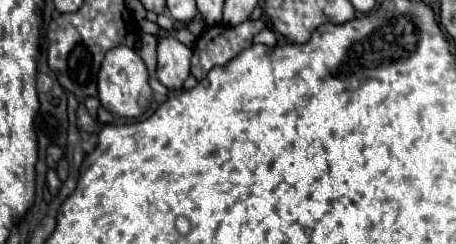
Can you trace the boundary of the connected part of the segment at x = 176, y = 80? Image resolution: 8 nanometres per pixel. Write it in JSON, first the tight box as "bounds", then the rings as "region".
{"bounds":[158,35,192,89],"region":[[[168,35],[158,43],[158,79],[168,89],[180,89],[190,75],[192,49]]]}

